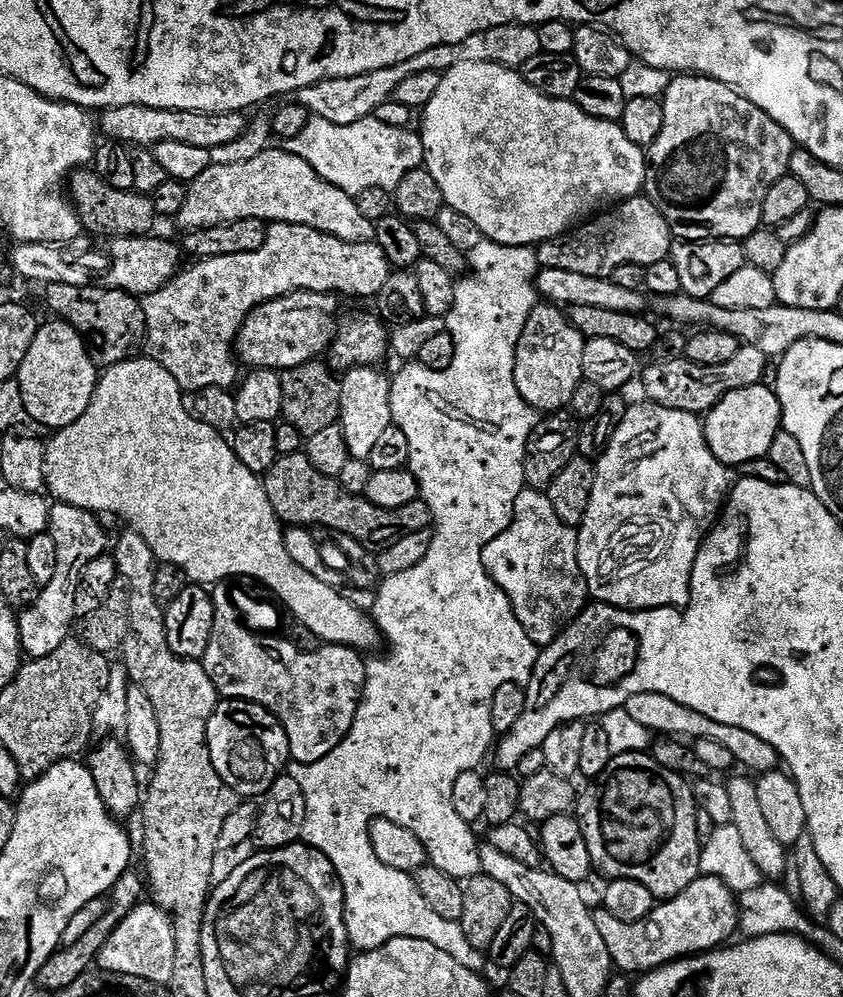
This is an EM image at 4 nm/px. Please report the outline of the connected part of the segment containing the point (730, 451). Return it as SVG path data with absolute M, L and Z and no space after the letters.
M755 384L746 386L742 390L730 390L703 417L706 442L725 466L737 466L754 459L767 457L770 446L774 446L774 438L782 430L780 415L780 399L773 389Z

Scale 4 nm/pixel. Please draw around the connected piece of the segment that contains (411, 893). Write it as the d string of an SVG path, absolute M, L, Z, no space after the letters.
M485 242L474 246L474 250L467 253L467 258L470 274L457 279L456 289L454 290L454 306L449 310L446 317L446 330L453 336L454 346L456 347L453 365L448 370L431 372L430 369L424 368L423 365L417 362L408 362L401 367L404 369L397 376L393 375L391 377L390 406L392 407L392 422L393 425L400 427L402 432L406 434L406 439L409 442L407 469L414 474L414 478L418 482L420 499L424 500L426 506L430 506L432 511L434 527L431 529L430 550L426 550L426 558L422 558L422 562L418 562L418 566L414 566L414 570L406 570L406 574L383 577L382 583L375 589L374 599L370 604L370 615L375 620L376 627L380 629L381 637L386 641L386 644L388 640L388 653L385 656L378 657L377 660L369 659L367 661L368 669L366 670L366 682L364 683L364 696L360 699L358 714L354 718L354 726L350 726L346 738L342 738L339 746L334 750L330 750L330 754L326 754L326 758L322 758L313 764L293 763L290 774L296 779L298 786L302 786L302 794L306 794L306 810L308 813L306 814L306 826L302 837L303 843L319 850L330 858L330 862L343 884L344 917L346 918L349 943L355 949L357 947L357 951L366 953L373 952L375 948L382 947L383 944L394 938L418 938L422 942L430 942L430 946L437 946L438 950L450 954L450 958L458 958L458 962L462 962L462 966L480 970L483 969L484 960L486 964L485 953L479 948L470 946L459 921L441 918L438 914L430 912L430 902L426 902L426 898L422 898L415 879L407 872L394 870L390 866L386 866L386 862L382 862L382 858L378 858L378 854L374 852L369 834L369 828L373 820L377 818L398 822L398 826L410 830L410 834L418 834L422 846L426 846L430 863L438 870L450 874L455 880L461 882L467 882L473 876L481 875L482 858L480 857L480 850L482 844L481 841L476 841L476 836L472 833L475 832L473 825L467 824L462 818L458 818L458 810L454 810L454 782L458 782L458 774L477 771L481 767L479 764L483 762L484 755L487 752L489 755L493 751L494 737L497 735L494 726L490 722L490 706L494 702L494 690L498 690L498 686L506 686L507 684L523 684L525 686L529 684L532 680L532 672L536 668L536 659L541 654L541 649L530 638L530 634L526 634L522 622L518 622L510 598L506 598L506 594L491 580L488 572L484 569L485 546L494 538L498 538L498 534L505 532L510 526L513 516L516 515L518 494L523 492L526 487L524 483L524 453L528 451L528 440L537 431L536 419L538 419L538 413L536 409L529 406L526 398L522 398L522 394L518 394L518 386L514 386L514 362L516 361L518 338L522 338L526 318L530 318L532 309L538 303L538 293L534 283L538 271L536 248L532 246L515 248L514 246L502 246L501 244Z

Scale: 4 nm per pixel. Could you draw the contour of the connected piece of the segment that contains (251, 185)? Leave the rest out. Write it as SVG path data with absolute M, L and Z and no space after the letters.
M283 147L271 148L257 152L254 158L250 158L250 162L234 162L234 166L212 164L205 172L198 174L198 178L188 184L186 206L182 206L178 217L181 229L209 228L254 218L277 224L310 226L334 238L342 238L342 242L375 241L375 223L360 213L354 196L347 196L342 190L338 190L338 186L323 180L306 162L302 162L302 158L284 151Z

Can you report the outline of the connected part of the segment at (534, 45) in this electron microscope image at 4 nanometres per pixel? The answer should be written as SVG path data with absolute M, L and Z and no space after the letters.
M507 24L494 26L490 30L482 30L478 34L470 34L457 44L438 46L434 50L426 50L426 54L418 54L418 58L410 58L401 64L390 66L386 70L374 70L370 74L358 74L354 78L334 78L323 80L314 86L306 86L298 93L298 103L306 106L306 110L318 120L334 122L334 126L350 126L354 122L362 122L375 117L378 106L393 99L398 88L398 82L412 72L443 73L458 62L494 62L498 66L520 69L539 54L540 43L536 28L530 24Z

